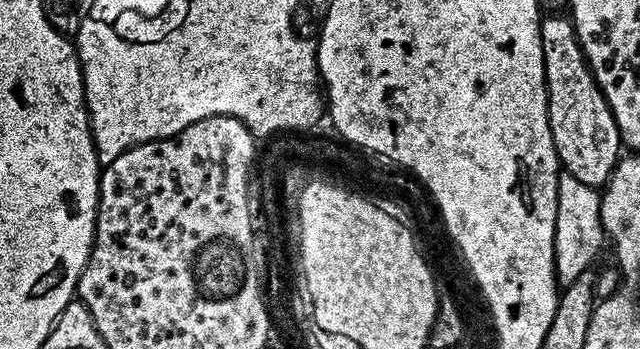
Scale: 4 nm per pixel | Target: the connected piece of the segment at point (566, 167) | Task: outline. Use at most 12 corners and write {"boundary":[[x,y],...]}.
{"boundary":[[571,16],[540,38],[548,122],[563,172],[607,185],[618,123]]}

